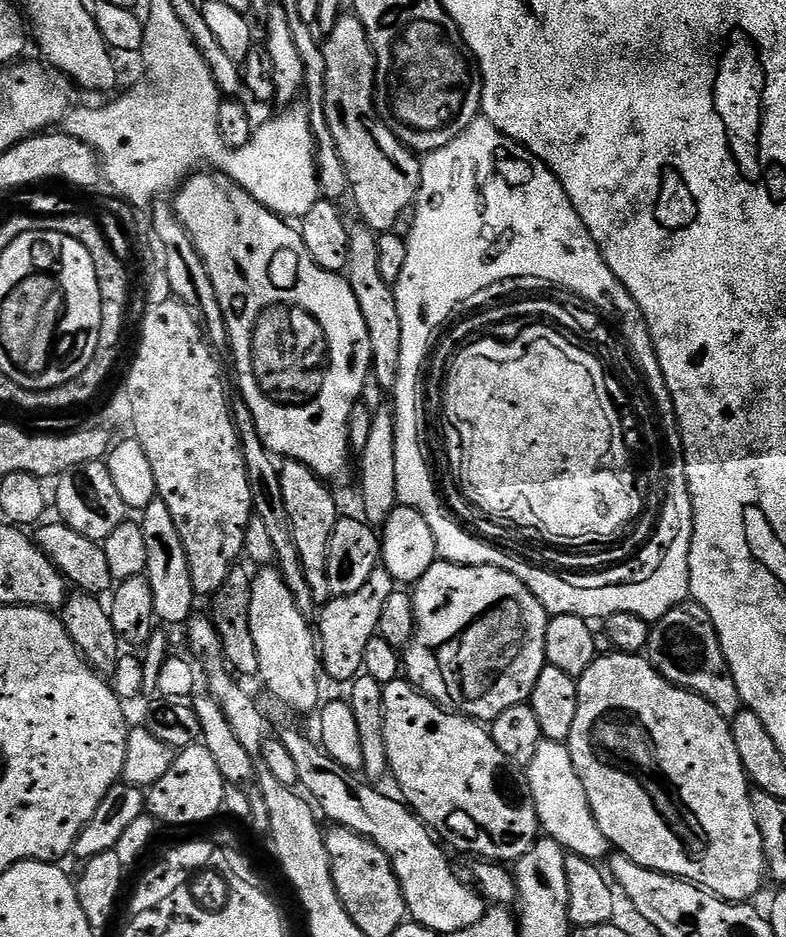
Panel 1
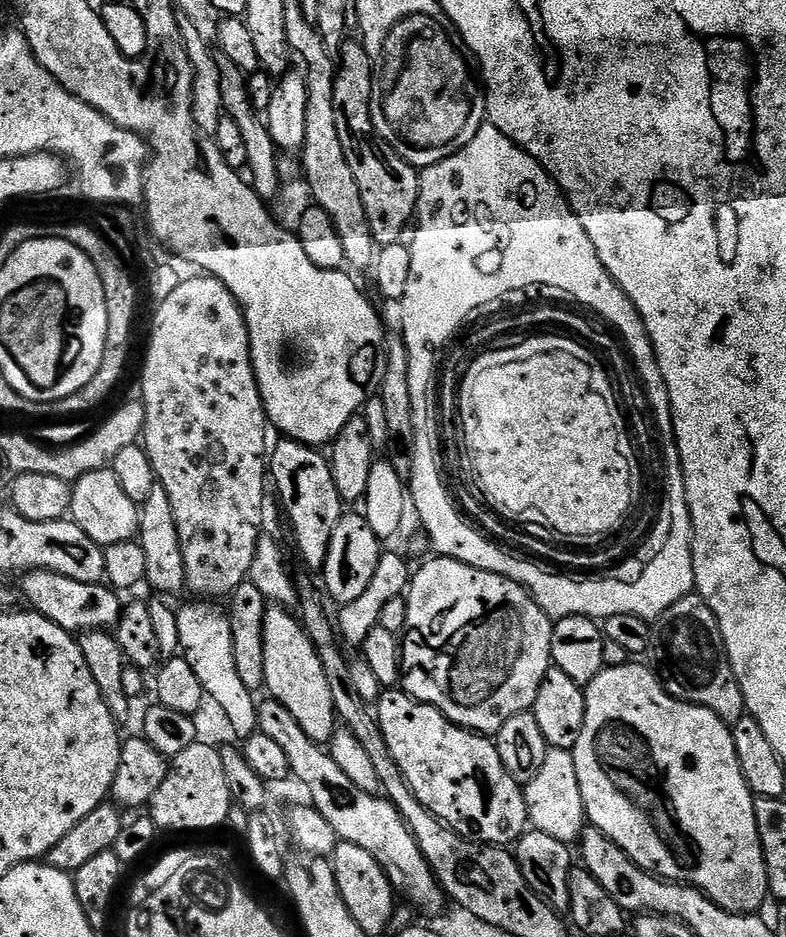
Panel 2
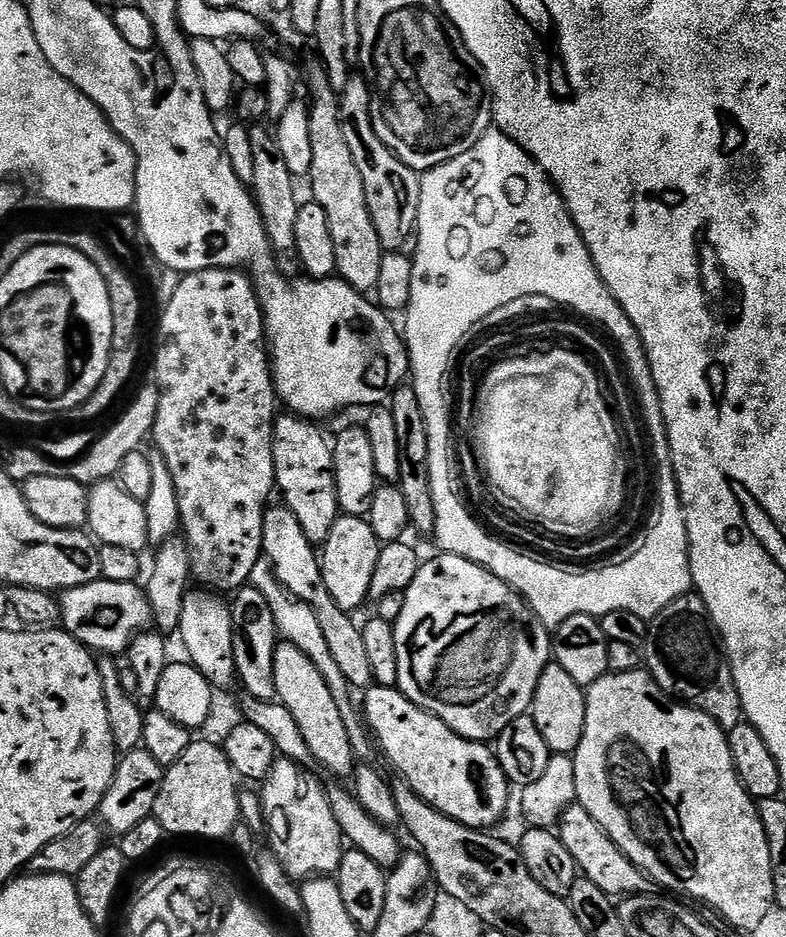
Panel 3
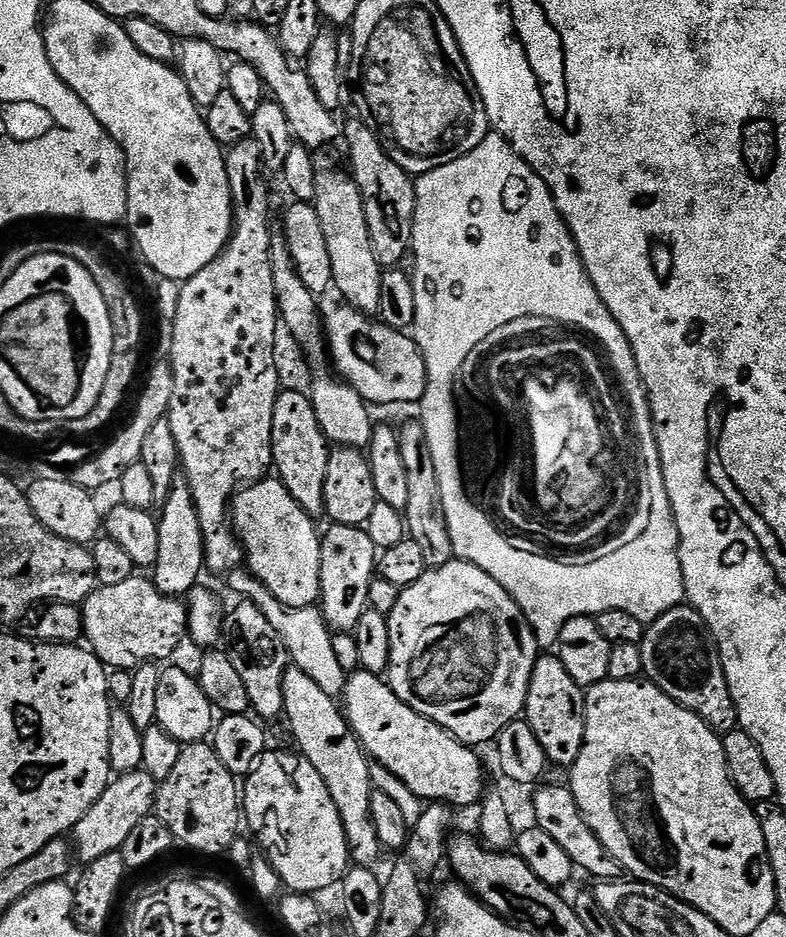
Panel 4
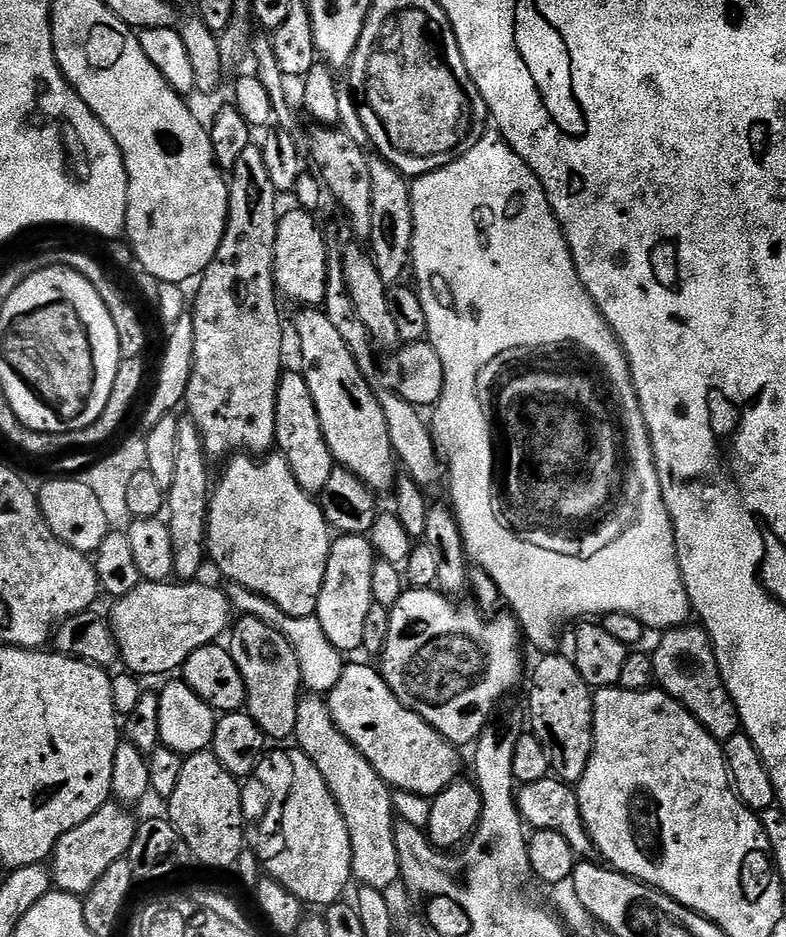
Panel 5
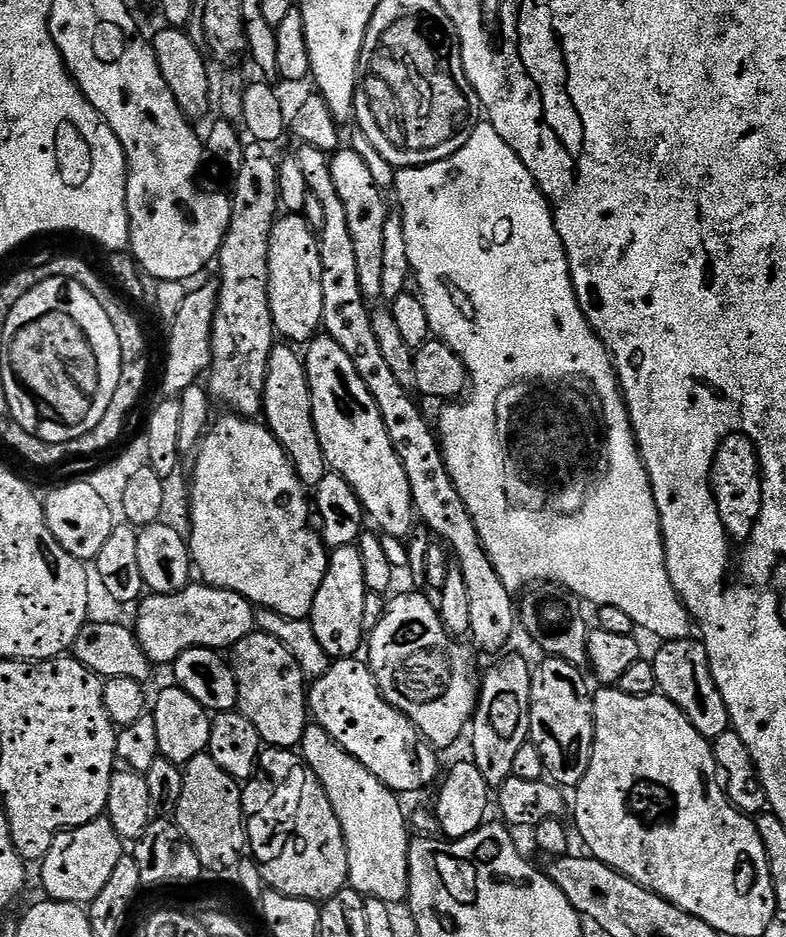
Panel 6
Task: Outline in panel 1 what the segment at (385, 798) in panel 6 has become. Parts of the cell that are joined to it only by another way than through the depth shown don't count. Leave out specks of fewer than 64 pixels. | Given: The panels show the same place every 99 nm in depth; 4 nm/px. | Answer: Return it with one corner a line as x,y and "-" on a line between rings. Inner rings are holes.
264,566
259,569
260,573
252,576
252,593
250,594
250,634
254,634
254,646
258,649
258,666
260,667
259,679
264,680
264,684
285,704
288,708
293,708
296,712
312,712
315,713
322,703
320,697
320,676
322,680
322,665
320,662
320,653
318,651
318,640
314,635
314,628
308,625
309,617
302,610
298,610
298,606
294,602
294,594
290,594
290,586
286,586
286,582
280,577
280,570
275,566

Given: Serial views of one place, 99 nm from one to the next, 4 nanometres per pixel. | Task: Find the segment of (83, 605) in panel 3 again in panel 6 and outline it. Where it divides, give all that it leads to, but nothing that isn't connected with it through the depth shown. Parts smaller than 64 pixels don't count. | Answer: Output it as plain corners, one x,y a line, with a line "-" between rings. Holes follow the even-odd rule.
203,582
189,583
187,588
168,596
145,595
139,608
134,631
142,650
156,666
171,665
191,648
231,649
256,628
257,609
249,600
242,598
242,594

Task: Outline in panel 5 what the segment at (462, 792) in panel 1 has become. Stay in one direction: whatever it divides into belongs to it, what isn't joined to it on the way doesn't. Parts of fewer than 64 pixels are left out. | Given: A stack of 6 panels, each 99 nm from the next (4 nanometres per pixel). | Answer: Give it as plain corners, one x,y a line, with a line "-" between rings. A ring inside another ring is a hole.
349,663
334,690
327,693
336,728
374,766
393,789
431,798
461,775
460,756
450,741
394,695
383,675
368,664

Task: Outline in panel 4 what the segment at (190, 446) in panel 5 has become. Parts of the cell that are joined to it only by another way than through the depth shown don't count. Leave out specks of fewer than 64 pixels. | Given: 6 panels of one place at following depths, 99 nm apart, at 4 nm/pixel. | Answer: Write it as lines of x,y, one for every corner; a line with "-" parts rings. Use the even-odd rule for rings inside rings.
178,474
172,483
172,490
170,494
167,496
167,502
162,505
161,513
159,513
157,524
159,526
159,534
158,534
158,558
155,560
152,567
152,581
155,587
162,593
164,596
175,596
177,598
185,597
193,587
195,587
201,578
199,578
200,574
204,572
204,539
201,534
201,527
198,523
198,514
197,508
194,506
193,495
190,494
190,488
188,486
188,480
182,474

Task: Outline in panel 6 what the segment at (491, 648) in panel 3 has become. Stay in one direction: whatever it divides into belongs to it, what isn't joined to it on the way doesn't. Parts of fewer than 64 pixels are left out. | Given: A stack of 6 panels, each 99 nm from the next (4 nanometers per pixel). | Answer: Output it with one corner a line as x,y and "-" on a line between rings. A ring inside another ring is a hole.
409,591
405,596
393,595
393,600
387,601
382,622
378,622
378,626
367,637
366,663
371,668
385,700
408,717
433,748
443,750
450,747
463,732
465,735
473,716
476,715
481,682
478,672
476,676
477,653
467,643
464,645
464,642
457,642
444,629
437,605
433,601
431,604
419,591

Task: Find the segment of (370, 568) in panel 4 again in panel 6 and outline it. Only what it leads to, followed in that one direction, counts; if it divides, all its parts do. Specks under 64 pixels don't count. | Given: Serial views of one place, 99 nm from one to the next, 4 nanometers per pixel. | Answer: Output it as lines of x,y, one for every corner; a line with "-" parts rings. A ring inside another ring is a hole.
356,544
331,549
326,566
326,574
322,578
322,586
318,586
318,594
314,594
312,607
312,629
318,637
322,650
332,660
347,660
361,651
366,640
362,609
366,607
366,574
362,570
362,554

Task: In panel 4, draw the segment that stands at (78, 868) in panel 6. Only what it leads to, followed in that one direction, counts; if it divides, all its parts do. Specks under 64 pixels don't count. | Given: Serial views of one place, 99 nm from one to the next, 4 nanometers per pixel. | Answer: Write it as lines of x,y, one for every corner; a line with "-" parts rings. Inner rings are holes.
143,770
117,775
109,783
108,789
100,795
98,802
90,806
88,813
76,823
70,833
79,863
81,860
81,865
87,866
106,854
118,852
126,842
126,837
133,832
134,826
138,826
142,818
153,815
157,787
158,781
150,778
150,774

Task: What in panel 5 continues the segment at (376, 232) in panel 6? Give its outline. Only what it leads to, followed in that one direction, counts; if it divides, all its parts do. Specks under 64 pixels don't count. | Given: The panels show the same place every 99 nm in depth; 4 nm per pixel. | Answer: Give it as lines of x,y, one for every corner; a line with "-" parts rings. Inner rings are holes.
316,126
311,129
311,137
312,137
312,150
310,155
310,164
312,162
315,175
319,177
320,183
323,185
323,187
326,189
327,195
330,197
330,195
333,196
334,199
337,200
338,203
340,203
340,208
342,211
345,212
346,215
348,215
348,220
350,223
352,223
352,232
357,241
360,242
368,242
372,239
372,227
374,226
374,206
370,206
370,166
368,165
370,156
369,153
366,154
363,152
362,149
360,149
360,144
358,141
355,140
354,137
351,136
348,132
336,132
340,130
333,130
331,127
328,126

